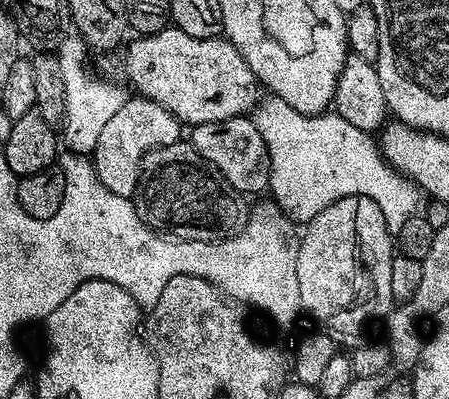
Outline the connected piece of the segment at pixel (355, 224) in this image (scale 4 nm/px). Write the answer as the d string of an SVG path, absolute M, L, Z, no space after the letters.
M347 196L332 202L327 208L323 208L319 212L319 216L312 218L304 227L305 235L299 238L297 246L297 271L299 272L299 296L301 297L301 305L306 315L317 318L316 325L324 328L328 333L341 338L357 338L360 339L364 332L365 326L369 326L372 322L380 323L382 320L388 319L390 310L394 309L395 303L391 296L391 260L395 253L395 238L391 233L391 226L387 223L387 215L379 212L379 204L375 204L375 200L371 200L367 196Z

